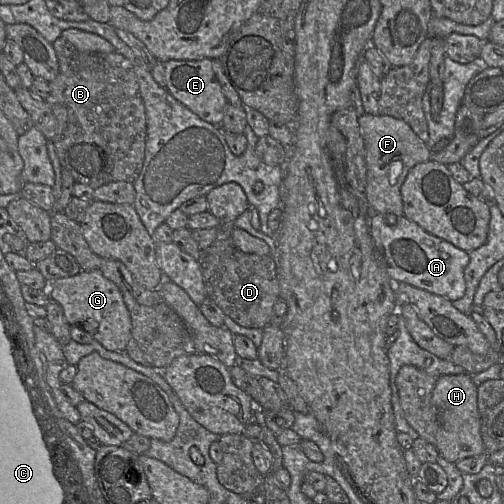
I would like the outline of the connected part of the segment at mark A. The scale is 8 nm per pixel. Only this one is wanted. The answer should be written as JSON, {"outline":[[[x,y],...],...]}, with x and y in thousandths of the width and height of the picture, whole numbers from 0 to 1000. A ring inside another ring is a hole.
{"outline":[[[740,423],[732,437],[742,484],[782,560],[804,560],[893,597],[917,591],[925,579],[923,534],[933,502],[865,470],[804,429],[790,431],[784,446],[766,440],[756,423]]]}

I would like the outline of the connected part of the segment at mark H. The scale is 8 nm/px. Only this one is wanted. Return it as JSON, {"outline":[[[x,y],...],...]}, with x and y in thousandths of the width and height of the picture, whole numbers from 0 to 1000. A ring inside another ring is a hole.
{"outline":[[[883,742],[867,752],[857,798],[875,825],[875,851],[865,861],[863,885],[875,905],[905,919],[917,911],[960,899],[954,865],[956,823],[948,812],[948,766],[933,742]]]}

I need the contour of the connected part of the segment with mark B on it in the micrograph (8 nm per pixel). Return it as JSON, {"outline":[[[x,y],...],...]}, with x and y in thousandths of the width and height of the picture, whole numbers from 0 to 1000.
{"outline":[[[121,73],[103,91],[113,111],[115,147],[97,163],[99,185],[91,202],[113,240],[113,264],[103,282],[121,331],[141,343],[149,363],[187,377],[218,361],[266,363],[288,317],[290,220],[264,129],[230,101],[163,103]]]}

